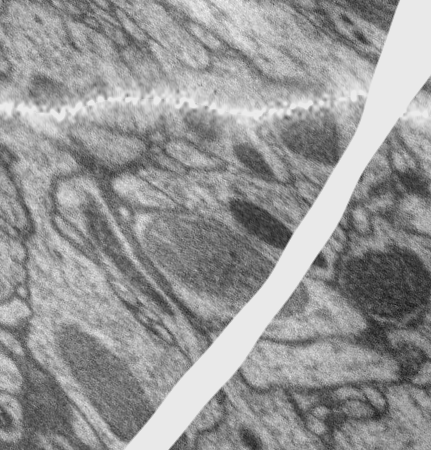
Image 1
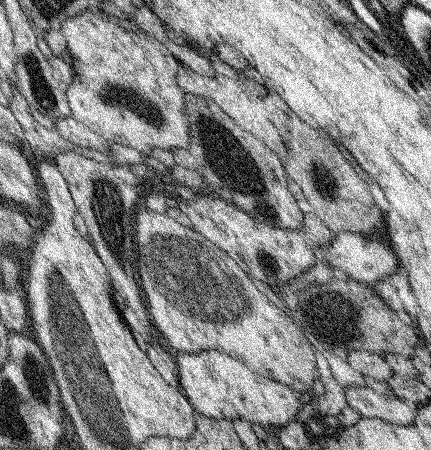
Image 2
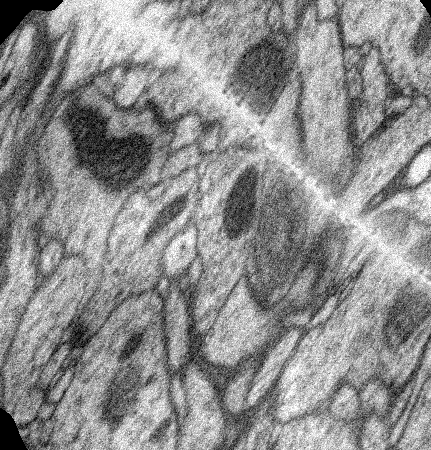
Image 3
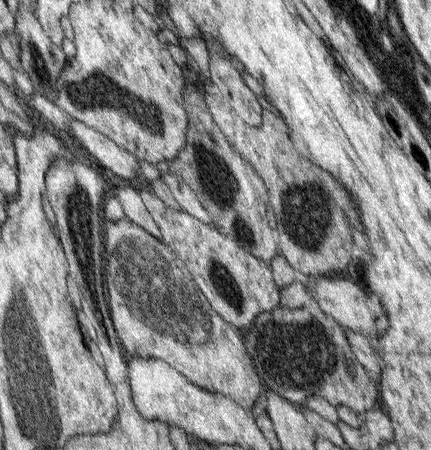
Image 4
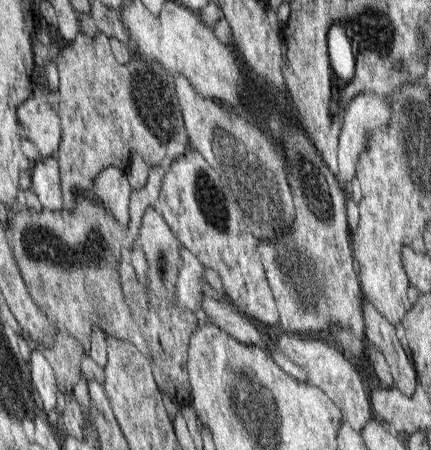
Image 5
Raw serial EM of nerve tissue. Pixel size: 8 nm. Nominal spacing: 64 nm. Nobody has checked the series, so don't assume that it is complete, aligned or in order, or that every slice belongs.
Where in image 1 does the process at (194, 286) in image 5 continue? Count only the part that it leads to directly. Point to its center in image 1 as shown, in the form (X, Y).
(193, 157)

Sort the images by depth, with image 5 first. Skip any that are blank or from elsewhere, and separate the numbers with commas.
5, 3, 1, 4, 2

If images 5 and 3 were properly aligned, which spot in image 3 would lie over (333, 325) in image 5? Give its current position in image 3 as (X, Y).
(232, 387)

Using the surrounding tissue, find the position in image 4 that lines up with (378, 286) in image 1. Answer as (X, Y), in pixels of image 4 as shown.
(281, 352)

